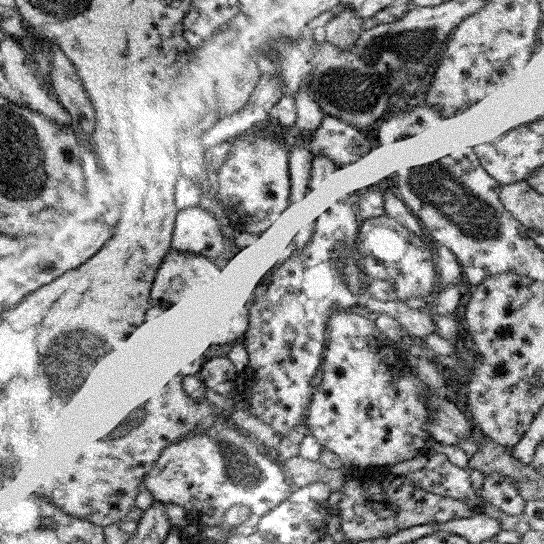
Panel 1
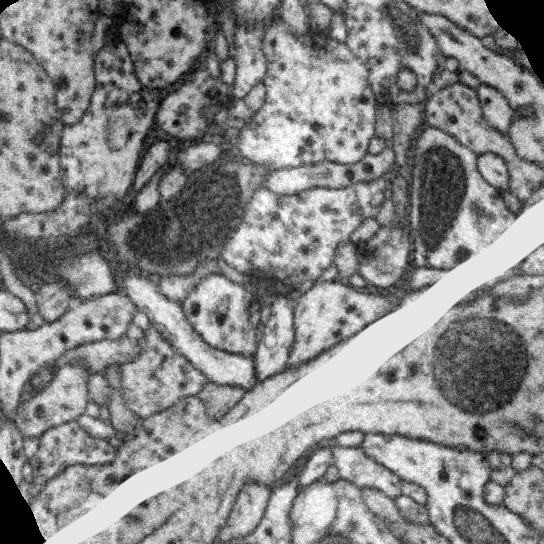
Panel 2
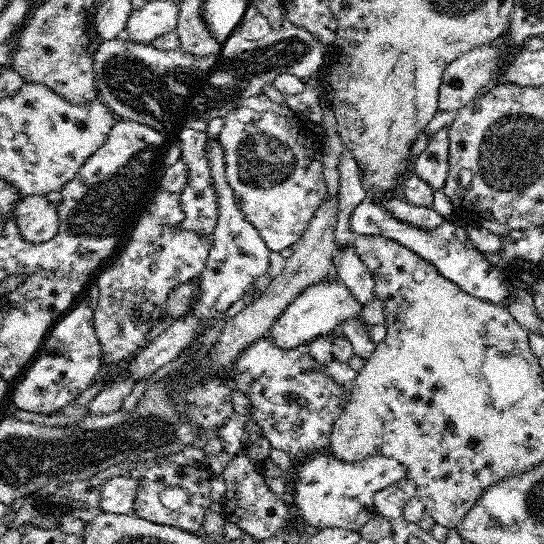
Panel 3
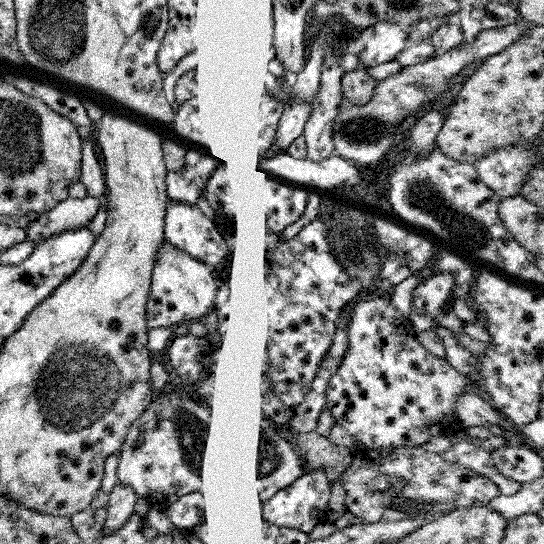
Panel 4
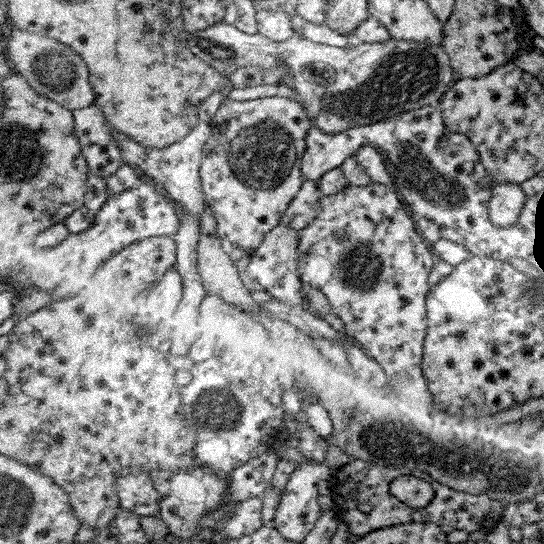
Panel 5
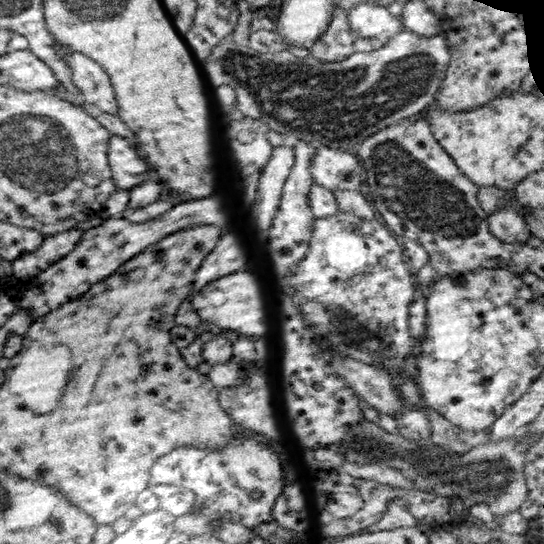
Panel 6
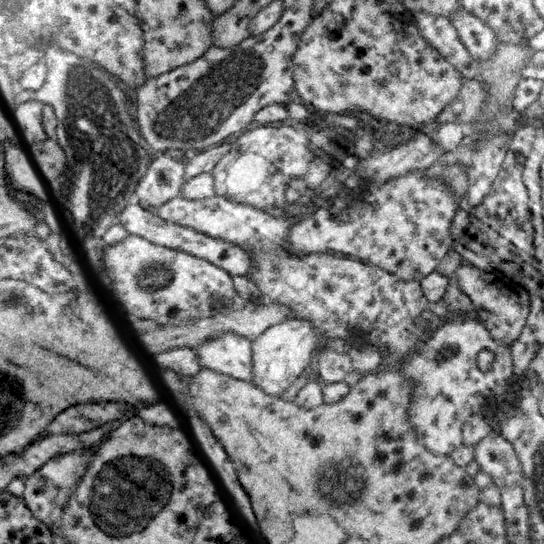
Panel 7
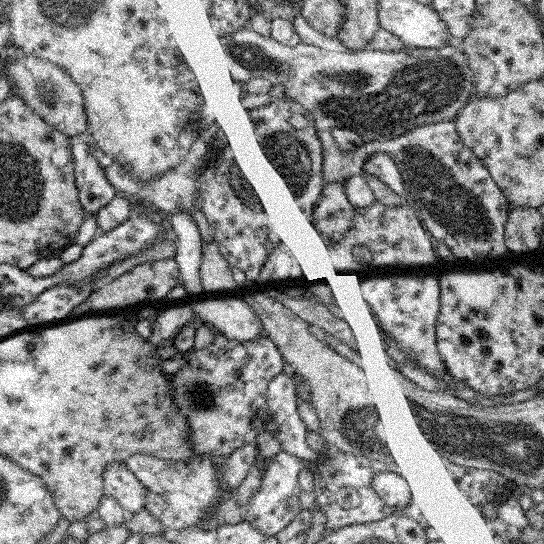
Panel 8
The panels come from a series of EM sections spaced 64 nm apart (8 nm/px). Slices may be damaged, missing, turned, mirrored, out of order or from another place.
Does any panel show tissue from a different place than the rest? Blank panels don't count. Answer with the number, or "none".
none

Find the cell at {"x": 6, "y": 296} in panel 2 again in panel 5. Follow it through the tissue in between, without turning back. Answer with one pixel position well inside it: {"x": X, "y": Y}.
{"x": 403, "y": 12}

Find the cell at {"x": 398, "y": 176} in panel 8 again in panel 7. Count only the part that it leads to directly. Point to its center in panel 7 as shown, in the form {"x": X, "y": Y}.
{"x": 165, "y": 178}

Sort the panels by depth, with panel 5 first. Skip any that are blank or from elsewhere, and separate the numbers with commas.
5, 8, 3, 6, 7, 1, 4, 2

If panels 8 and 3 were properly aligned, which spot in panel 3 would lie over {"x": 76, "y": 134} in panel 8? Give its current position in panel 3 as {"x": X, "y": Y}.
{"x": 448, "y": 109}

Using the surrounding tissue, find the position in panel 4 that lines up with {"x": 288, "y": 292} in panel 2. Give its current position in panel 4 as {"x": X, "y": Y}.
{"x": 223, "y": 265}

